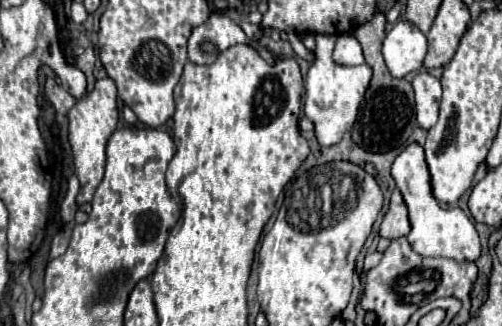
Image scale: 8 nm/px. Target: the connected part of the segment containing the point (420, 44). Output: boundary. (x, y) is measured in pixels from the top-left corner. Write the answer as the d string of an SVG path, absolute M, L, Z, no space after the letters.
M397 21L383 41L383 57L393 77L405 77L423 67L427 37L407 21Z

